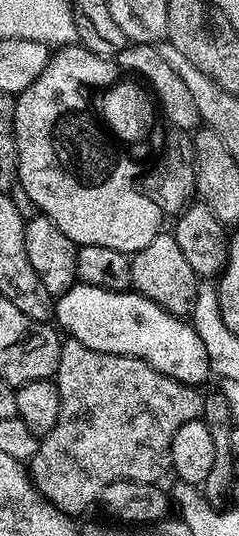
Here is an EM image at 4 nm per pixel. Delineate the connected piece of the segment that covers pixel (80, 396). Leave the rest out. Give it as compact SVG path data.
M66 338L62 342L55 382L59 389L59 401L61 402L57 420L46 435L40 436L37 452L34 453L32 459L28 460L27 466L33 477L34 485L43 493L43 497L47 497L47 501L51 501L51 505L55 505L64 515L70 517L78 517L77 515L83 514L93 502L96 504L100 500L102 489L117 479L130 479L136 483L157 483L165 474L168 476L171 471L171 437L175 437L175 433L179 433L179 428L187 425L187 421L200 419L203 415L203 395L202 392L197 392L200 390L196 386L175 381L171 377L151 369L151 365L147 365L134 355L99 353L95 349L87 349L87 345L71 338Z

